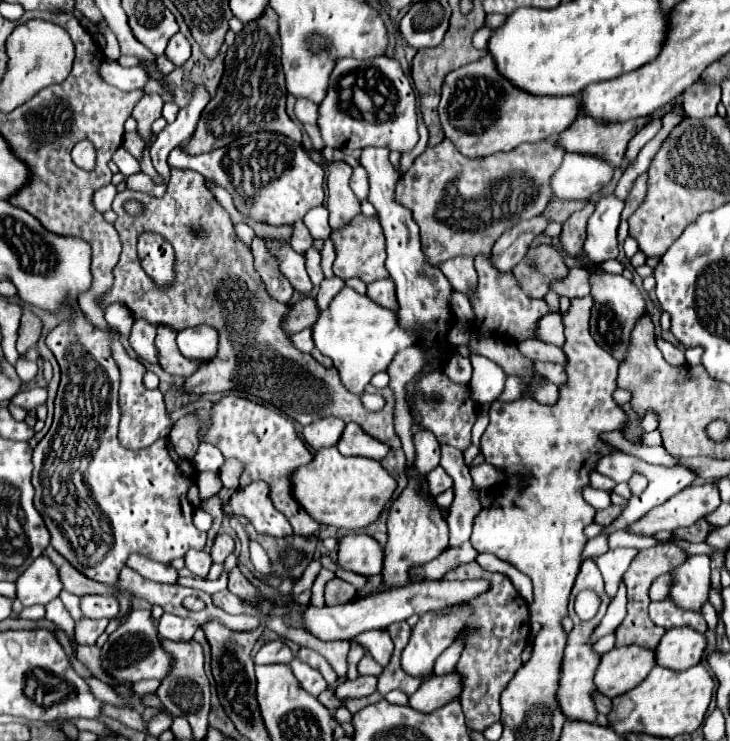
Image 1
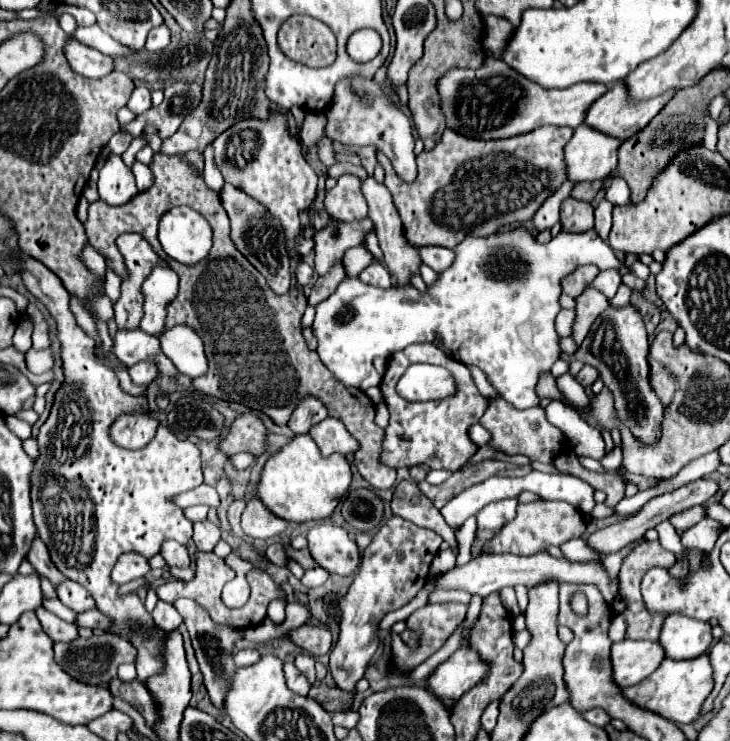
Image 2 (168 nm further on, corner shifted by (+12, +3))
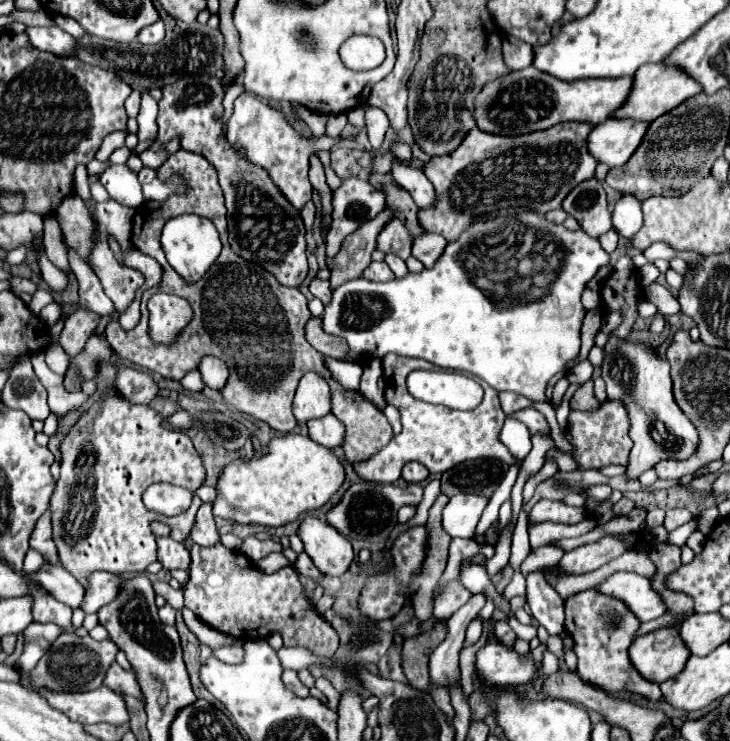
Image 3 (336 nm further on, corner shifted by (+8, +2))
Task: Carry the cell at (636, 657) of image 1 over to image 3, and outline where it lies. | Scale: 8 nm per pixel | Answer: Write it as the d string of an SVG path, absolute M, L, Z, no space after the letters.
M664 627L636 637L630 645L634 667L648 681L664 683L676 677L690 657L690 649L682 641L676 627Z

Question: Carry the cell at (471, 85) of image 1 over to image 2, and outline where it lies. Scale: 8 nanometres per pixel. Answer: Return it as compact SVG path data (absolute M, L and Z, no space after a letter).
M486 56L478 68L450 68L438 78L436 90L440 96L440 110L450 130L466 138L494 140L526 134L540 126L578 128L588 104L602 96L608 86L584 82L564 90L546 90L508 68L502 60Z

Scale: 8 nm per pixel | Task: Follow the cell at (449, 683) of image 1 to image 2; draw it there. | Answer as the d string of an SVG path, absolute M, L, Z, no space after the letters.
M462 646L426 678L426 690L436 698L458 700L468 688L482 680L486 672L488 668L484 668L476 652Z

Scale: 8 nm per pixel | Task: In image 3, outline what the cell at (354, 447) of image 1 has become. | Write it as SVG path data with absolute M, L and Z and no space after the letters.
M332 413L308 421L308 429L310 437L324 447L340 447L340 441L344 441L344 425Z

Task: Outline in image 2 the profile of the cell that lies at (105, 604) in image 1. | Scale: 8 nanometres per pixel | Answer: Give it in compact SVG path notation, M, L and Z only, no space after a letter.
M64 582L56 588L56 592L58 592L60 602L74 612L86 612L86 610L96 608L94 598L88 594L88 590L76 582Z

